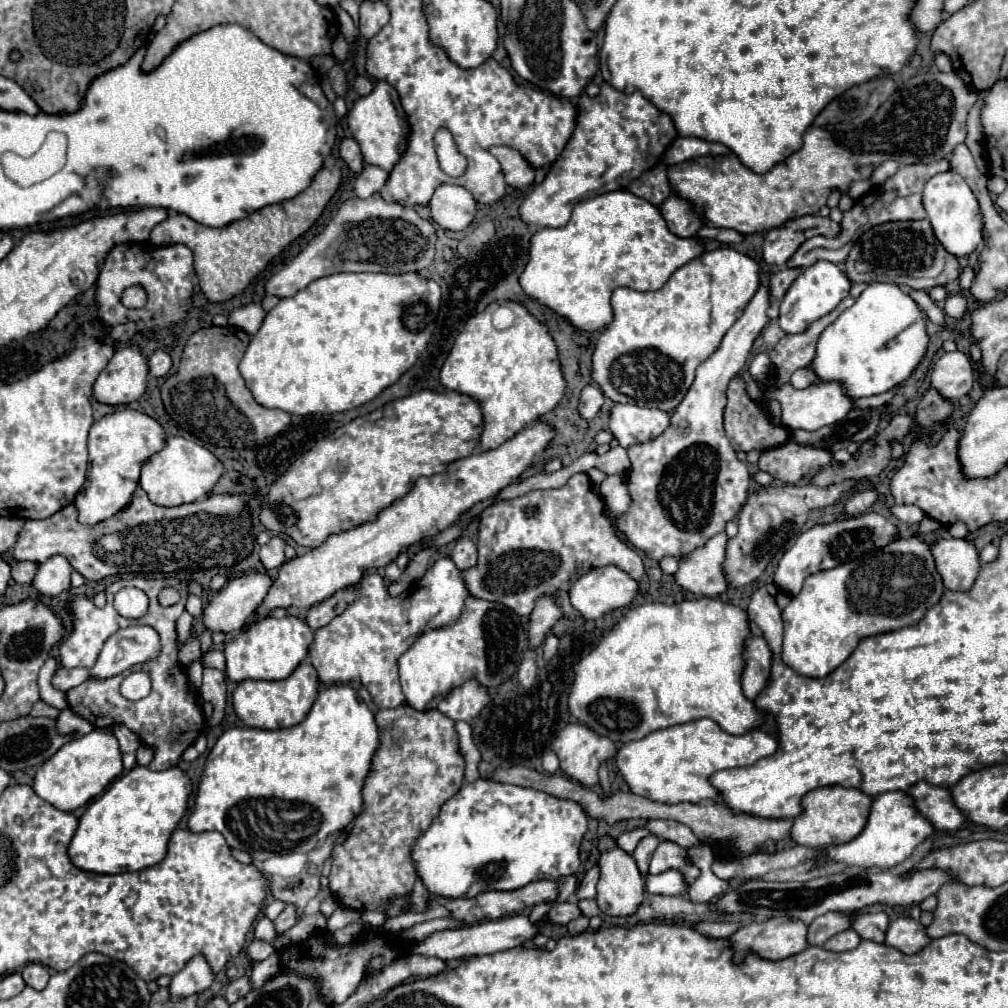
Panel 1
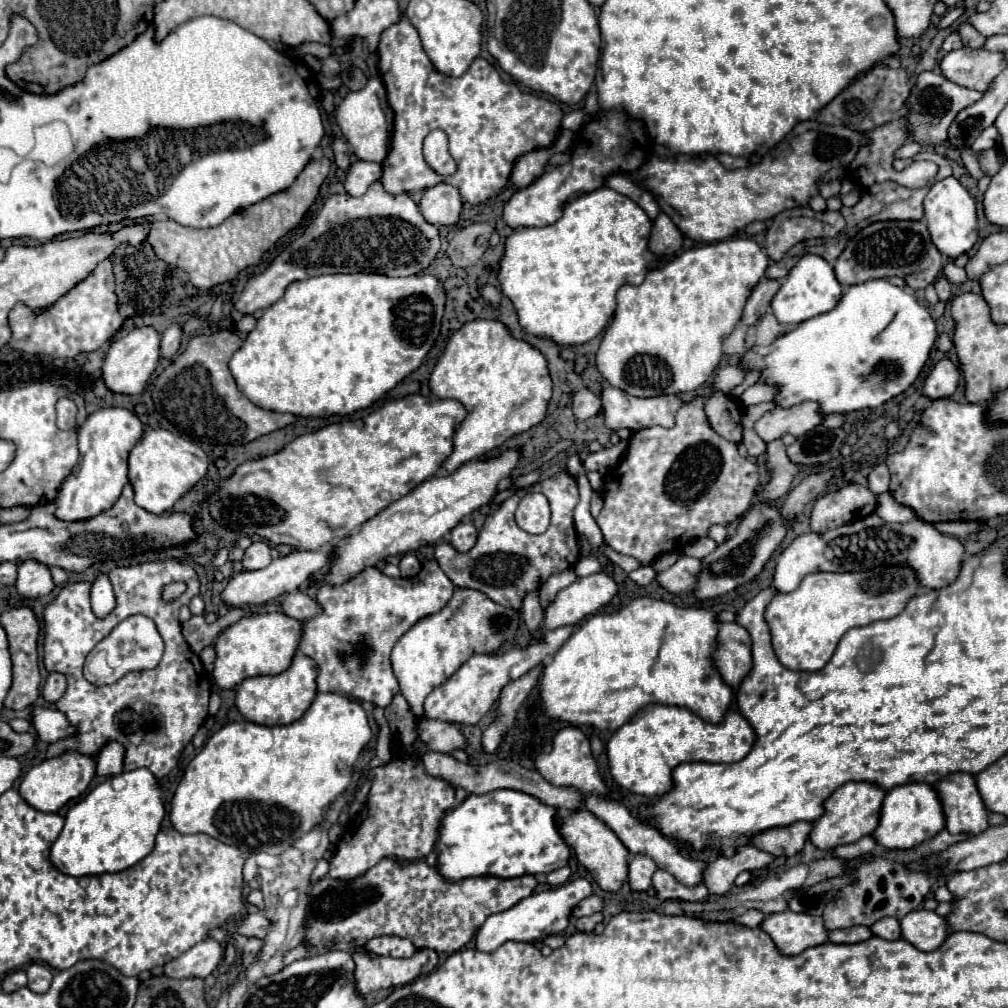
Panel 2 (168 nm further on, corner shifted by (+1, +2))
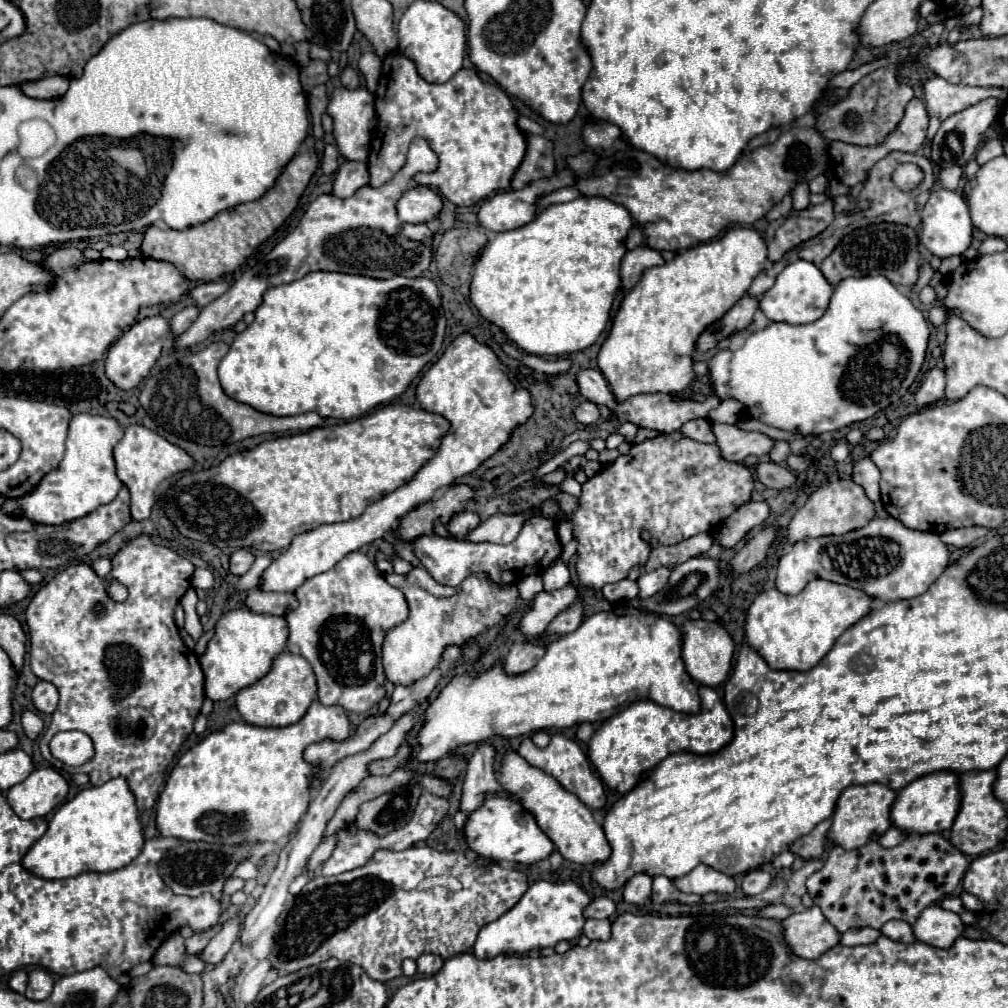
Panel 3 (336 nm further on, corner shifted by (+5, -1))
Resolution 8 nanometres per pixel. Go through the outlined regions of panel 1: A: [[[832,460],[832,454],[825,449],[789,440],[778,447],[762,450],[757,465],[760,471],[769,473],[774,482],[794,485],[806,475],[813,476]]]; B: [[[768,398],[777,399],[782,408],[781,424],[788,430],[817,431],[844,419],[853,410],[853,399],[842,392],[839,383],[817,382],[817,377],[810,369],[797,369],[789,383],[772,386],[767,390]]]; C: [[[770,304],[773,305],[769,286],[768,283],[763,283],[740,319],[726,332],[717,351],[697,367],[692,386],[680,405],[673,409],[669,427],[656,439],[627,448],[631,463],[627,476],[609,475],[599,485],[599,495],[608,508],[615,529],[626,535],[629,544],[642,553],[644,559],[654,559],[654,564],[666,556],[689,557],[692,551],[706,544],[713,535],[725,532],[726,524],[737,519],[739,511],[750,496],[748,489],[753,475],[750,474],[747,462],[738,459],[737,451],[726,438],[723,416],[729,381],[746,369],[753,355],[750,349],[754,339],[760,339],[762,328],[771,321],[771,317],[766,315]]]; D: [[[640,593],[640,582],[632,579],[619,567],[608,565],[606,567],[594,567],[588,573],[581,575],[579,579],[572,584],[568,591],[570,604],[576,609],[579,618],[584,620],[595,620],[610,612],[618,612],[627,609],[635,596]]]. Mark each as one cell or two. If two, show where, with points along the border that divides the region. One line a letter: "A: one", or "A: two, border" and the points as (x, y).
A: one
B: two, border (816, 382), (798, 389), (789, 383)
C: two, border (625, 476), (624, 479), (630, 500), (629, 505), (622, 513), (611, 516)
D: one

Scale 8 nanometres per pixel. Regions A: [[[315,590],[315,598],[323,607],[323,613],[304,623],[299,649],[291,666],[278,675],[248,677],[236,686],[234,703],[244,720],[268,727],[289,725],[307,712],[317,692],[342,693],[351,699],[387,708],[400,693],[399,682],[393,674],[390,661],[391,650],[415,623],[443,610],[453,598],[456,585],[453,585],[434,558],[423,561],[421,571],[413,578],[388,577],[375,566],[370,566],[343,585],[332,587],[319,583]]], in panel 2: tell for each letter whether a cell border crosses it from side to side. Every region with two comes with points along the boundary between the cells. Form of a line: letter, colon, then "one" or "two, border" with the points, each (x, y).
A: two, border (298, 652), (306, 654), (316, 665), (317, 676), (315, 683), (317, 691)

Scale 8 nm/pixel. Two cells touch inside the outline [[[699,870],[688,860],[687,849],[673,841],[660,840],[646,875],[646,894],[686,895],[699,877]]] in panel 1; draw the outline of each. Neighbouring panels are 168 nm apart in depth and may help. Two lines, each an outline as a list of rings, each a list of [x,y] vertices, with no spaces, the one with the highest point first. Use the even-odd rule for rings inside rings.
[[[660,840],[656,847],[649,866],[649,874],[659,875],[670,869],[682,873],[687,888],[690,888],[699,877],[699,870],[688,860],[687,849],[680,847],[673,841]]]
[[[670,869],[659,875],[646,875],[646,894],[654,895],[686,895],[687,885],[682,873]]]

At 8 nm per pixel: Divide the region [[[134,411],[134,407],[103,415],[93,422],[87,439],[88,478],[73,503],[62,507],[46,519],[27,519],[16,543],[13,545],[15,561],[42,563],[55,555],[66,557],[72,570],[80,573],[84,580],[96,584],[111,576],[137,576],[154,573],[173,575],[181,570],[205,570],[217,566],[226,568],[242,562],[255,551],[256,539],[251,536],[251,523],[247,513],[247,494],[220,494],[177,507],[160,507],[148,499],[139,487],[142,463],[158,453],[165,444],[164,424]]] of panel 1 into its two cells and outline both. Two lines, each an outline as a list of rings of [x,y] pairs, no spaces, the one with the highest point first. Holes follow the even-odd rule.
[[[134,407],[103,415],[93,422],[87,439],[88,478],[81,492],[74,497],[79,523],[95,525],[116,515],[132,501],[139,486],[142,463],[158,453],[165,444],[164,424],[153,418],[134,411]]]
[[[138,486],[128,506],[95,525],[79,523],[77,508],[73,503],[62,507],[60,511],[46,519],[25,520],[25,525],[13,545],[12,555],[15,561],[33,561],[36,564],[47,561],[55,555],[64,556],[70,562],[72,570],[93,584],[111,576],[151,575],[158,572],[173,575],[180,569],[205,570],[217,566],[228,568],[250,557],[249,554],[257,547],[256,539],[250,534],[251,523],[247,515],[247,502],[250,498],[247,494],[215,494],[194,503],[177,507],[160,507],[152,503],[147,493]]]

